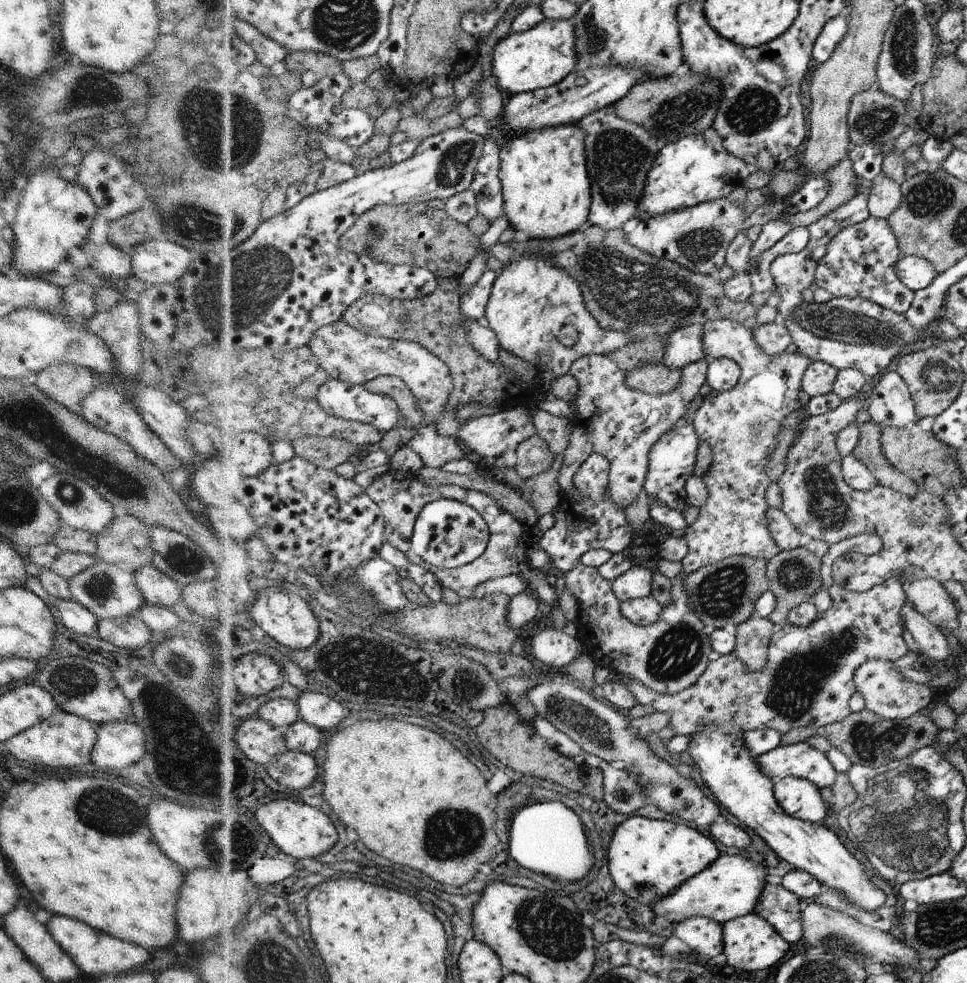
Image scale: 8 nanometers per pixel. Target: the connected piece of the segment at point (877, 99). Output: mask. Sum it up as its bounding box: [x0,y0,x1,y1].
[846,85,908,147]

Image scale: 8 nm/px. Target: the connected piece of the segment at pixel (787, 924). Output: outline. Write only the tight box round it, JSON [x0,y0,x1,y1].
[754,884,804,944]

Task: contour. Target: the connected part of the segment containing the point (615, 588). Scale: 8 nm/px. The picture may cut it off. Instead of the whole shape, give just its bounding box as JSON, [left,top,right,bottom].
[612,563,653,604]

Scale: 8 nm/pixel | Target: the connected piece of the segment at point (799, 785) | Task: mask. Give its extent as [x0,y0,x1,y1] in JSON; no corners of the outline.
[774,776,826,823]

